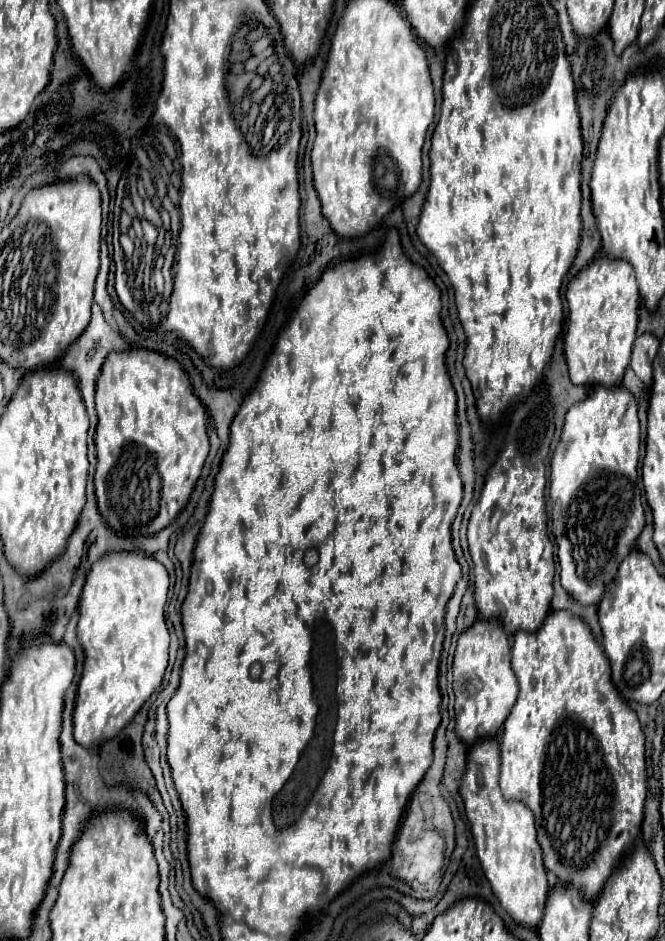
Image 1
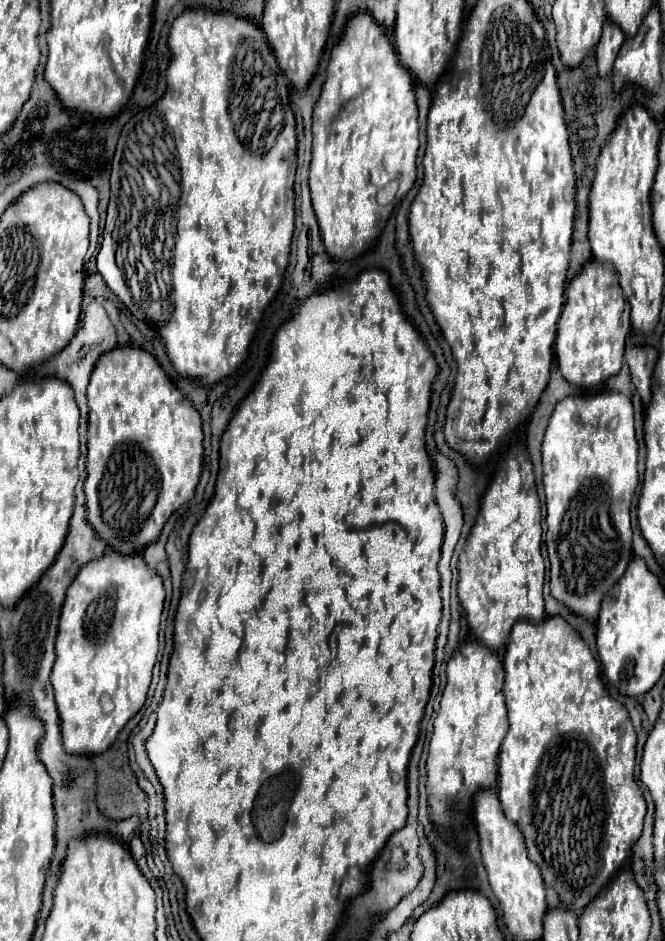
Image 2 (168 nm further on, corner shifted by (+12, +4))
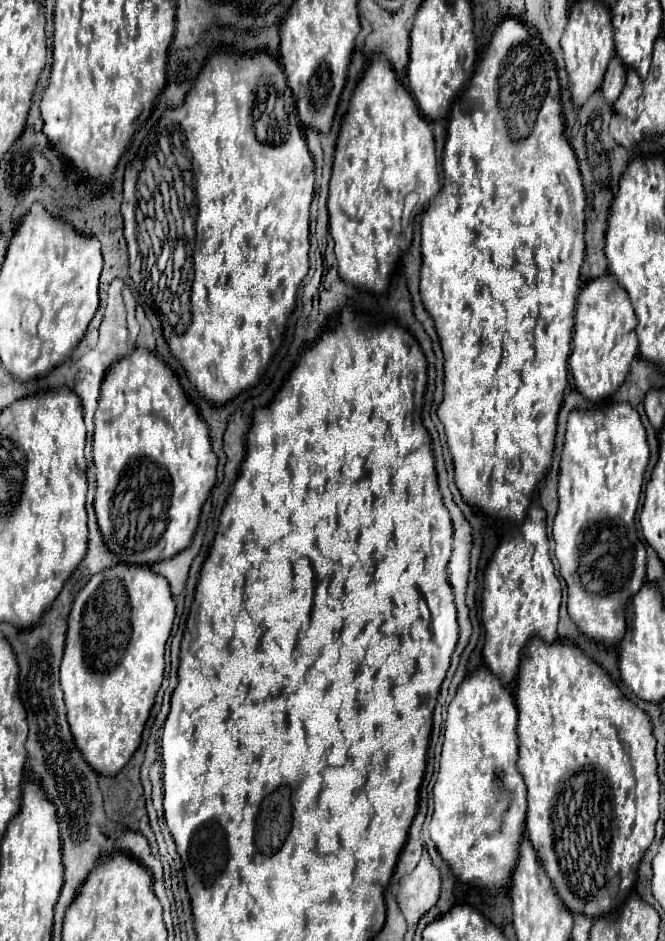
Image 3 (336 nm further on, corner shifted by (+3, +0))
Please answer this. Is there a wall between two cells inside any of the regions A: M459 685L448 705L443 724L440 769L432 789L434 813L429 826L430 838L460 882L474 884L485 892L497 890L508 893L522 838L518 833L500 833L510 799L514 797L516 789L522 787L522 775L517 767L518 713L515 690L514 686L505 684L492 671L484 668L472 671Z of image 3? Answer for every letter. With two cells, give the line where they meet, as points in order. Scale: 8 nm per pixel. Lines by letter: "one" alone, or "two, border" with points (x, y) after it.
A: one

